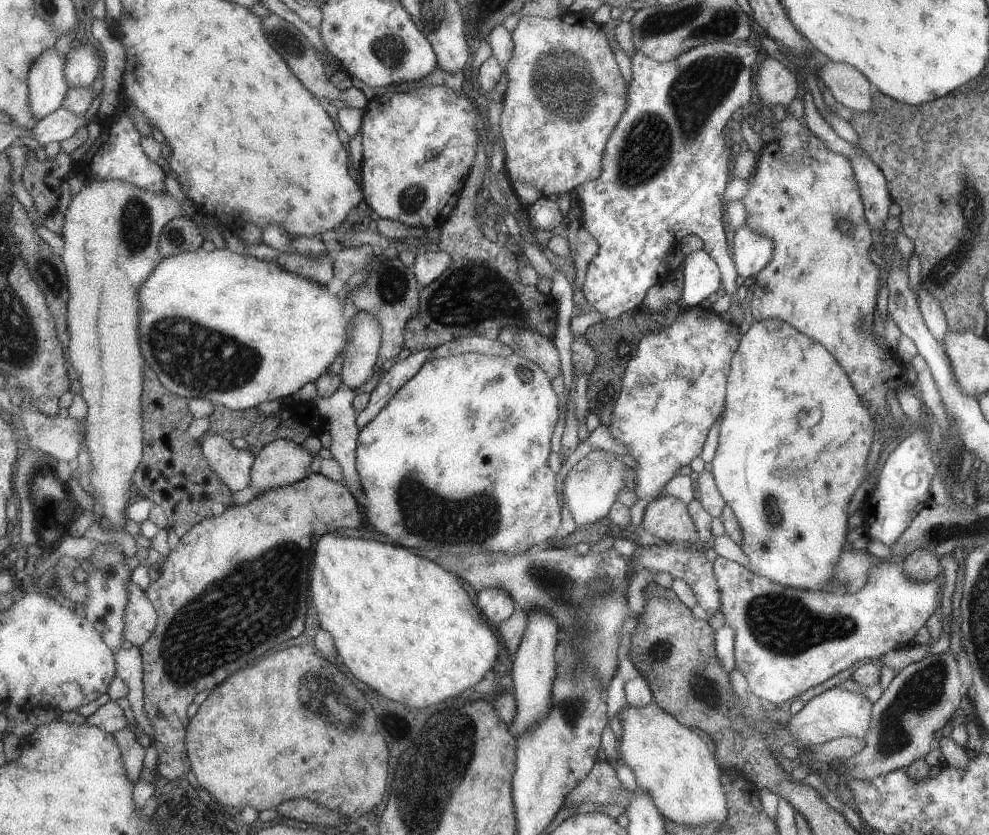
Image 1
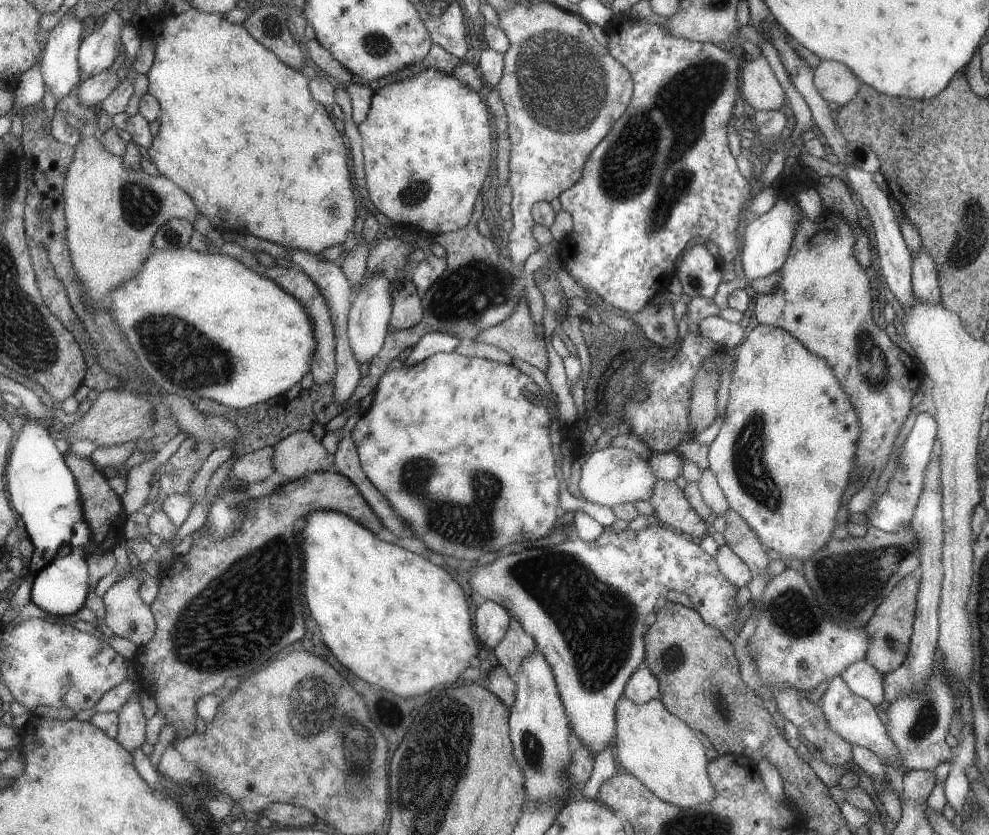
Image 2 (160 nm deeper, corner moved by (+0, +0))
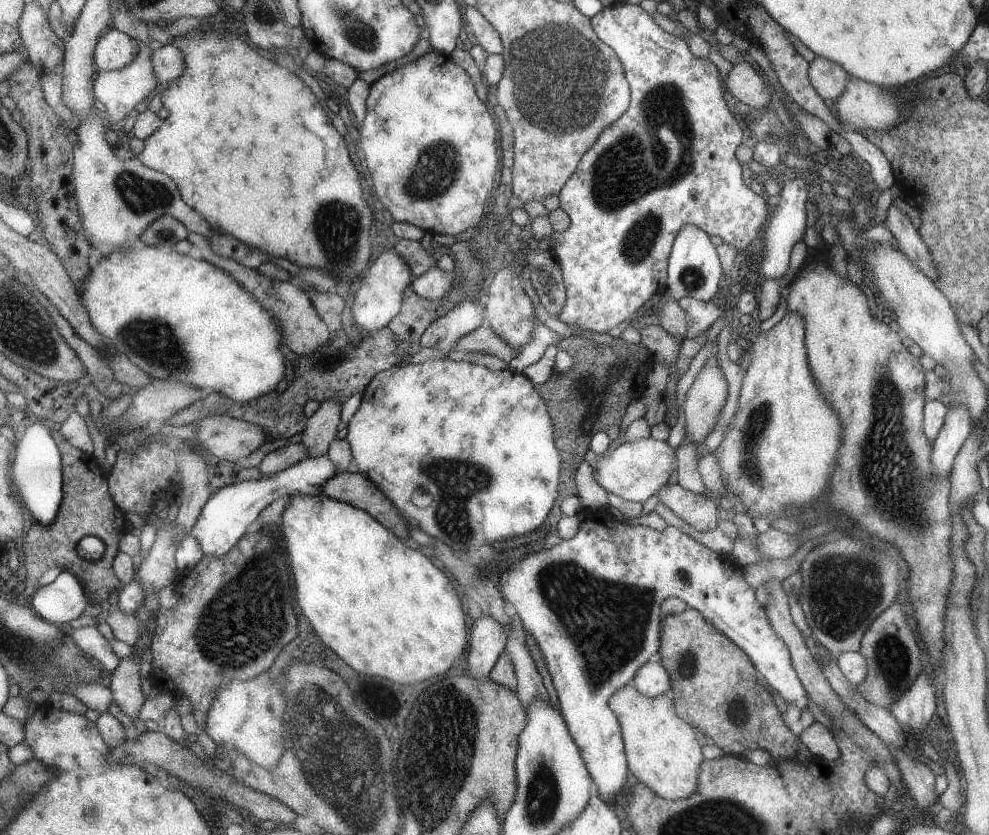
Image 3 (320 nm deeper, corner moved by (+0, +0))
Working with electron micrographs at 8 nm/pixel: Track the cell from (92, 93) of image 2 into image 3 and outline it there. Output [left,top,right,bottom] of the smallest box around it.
[94,41,156,122]

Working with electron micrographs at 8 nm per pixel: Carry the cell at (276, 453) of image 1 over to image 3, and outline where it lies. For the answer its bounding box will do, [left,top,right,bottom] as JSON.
[299,399,340,457]

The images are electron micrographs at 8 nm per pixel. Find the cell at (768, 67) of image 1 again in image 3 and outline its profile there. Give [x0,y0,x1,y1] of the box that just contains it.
[724,61,771,110]

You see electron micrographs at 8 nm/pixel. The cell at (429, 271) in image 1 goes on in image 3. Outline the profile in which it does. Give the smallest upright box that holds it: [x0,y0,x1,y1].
[410,263,453,299]

